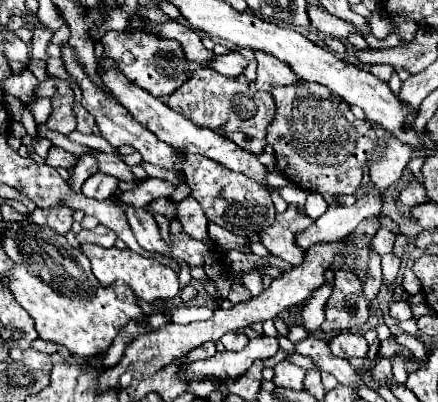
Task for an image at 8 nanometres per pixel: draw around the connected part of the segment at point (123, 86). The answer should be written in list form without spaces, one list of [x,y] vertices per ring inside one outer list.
[[[104,56],[104,62],[106,62],[106,70],[104,70],[104,74],[100,74],[102,82],[116,94],[118,102],[132,114],[132,118],[138,120],[138,122],[140,122],[144,128],[148,128],[150,132],[154,132],[162,142],[170,144],[170,146],[176,148],[178,152],[184,152],[184,154],[186,154],[186,152],[202,154],[202,156],[206,156],[206,158],[210,158],[210,160],[226,166],[226,168],[230,168],[230,170],[234,170],[234,172],[240,172],[240,174],[256,180],[258,184],[262,184],[262,186],[268,188],[270,192],[276,190],[288,204],[298,206],[298,212],[304,210],[306,192],[304,192],[300,186],[296,186],[296,184],[292,184],[292,186],[288,186],[288,188],[268,186],[266,180],[264,180],[266,174],[268,174],[268,170],[258,162],[258,158],[256,158],[254,154],[238,148],[232,140],[226,140],[224,136],[220,136],[220,134],[216,134],[216,132],[212,132],[212,130],[208,130],[208,128],[200,128],[200,126],[192,124],[192,122],[190,122],[188,118],[184,118],[182,114],[170,110],[160,98],[154,98],[150,92],[146,92],[146,90],[136,88],[134,84],[130,84],[130,80],[126,80],[126,76],[122,76],[120,72],[114,72],[114,64],[110,64],[110,58],[108,58],[108,56]]]

